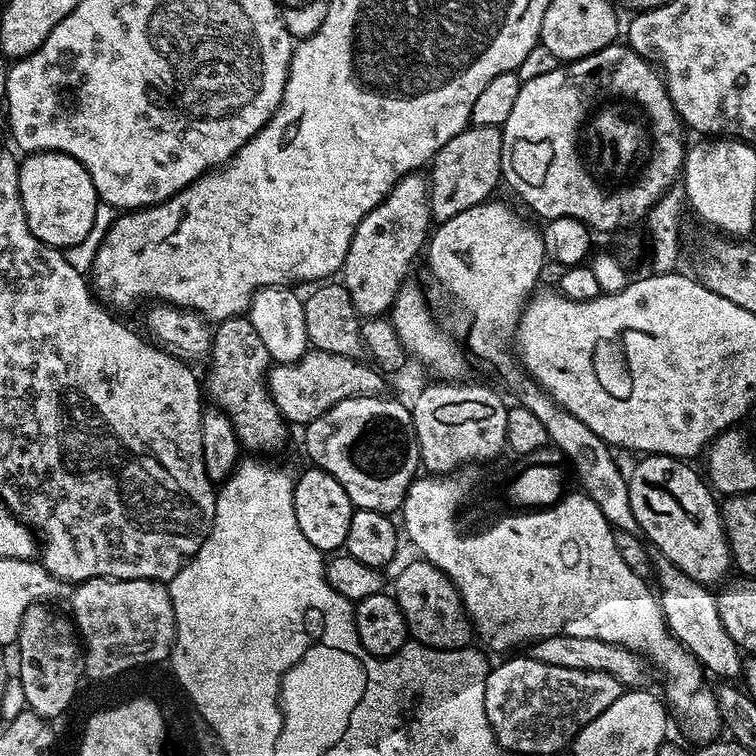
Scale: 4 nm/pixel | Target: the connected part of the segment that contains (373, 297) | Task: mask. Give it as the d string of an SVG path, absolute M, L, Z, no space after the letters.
M410 172L386 194L386 198L354 230L342 269L342 283L361 318L383 317L409 279L412 259L423 253L434 221L428 197L428 177Z

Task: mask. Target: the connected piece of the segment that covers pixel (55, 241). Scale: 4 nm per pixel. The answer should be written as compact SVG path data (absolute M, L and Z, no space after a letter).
M34 152L23 159L19 161L20 197L34 238L61 250L74 246L74 242L82 242L94 226L98 203L94 182L86 166L82 166L78 158L61 152Z

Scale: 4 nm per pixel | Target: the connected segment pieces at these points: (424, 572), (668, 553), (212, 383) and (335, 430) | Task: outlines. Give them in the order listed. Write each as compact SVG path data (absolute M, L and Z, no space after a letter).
M415 558L396 576L394 595L402 610L402 618L408 627L409 637L415 643L428 648L467 648L473 643L474 629L464 611L454 582L429 560Z
M649 453L627 475L630 490L630 508L638 521L641 535L657 550L659 555L674 563L684 574L689 574L700 584L716 586L720 579L733 567L732 551L722 526L720 504L714 495L707 479L692 468L687 461L673 456L654 455Z
M247 315L221 320L215 325L206 392L212 395L211 403L228 415L241 445L252 454L263 453L260 452L263 448L280 448L288 440L290 425L268 393L268 370L273 364Z
M381 394L346 398L346 402L338 402L338 406L314 418L314 422L307 424L303 432L304 448L312 459L309 461L315 467L326 470L326 474L338 478L342 490L346 490L350 498L353 509L365 508L392 514L395 513L395 508L396 511L403 509L408 487L417 479L422 465L411 407L400 400L387 400L386 397L387 395Z

